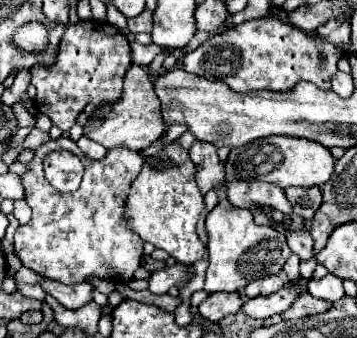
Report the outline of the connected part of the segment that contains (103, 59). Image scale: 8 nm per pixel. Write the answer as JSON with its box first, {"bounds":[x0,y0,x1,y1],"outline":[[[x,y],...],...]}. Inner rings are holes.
{"bounds":[31,19,131,131],"outline":[[[91,19],[69,25],[59,43],[55,63],[31,67],[33,85],[37,87],[35,107],[39,113],[45,113],[61,131],[69,131],[75,125],[77,115],[89,103],[113,103],[121,97],[123,79],[131,65],[129,41],[111,23]]]}

